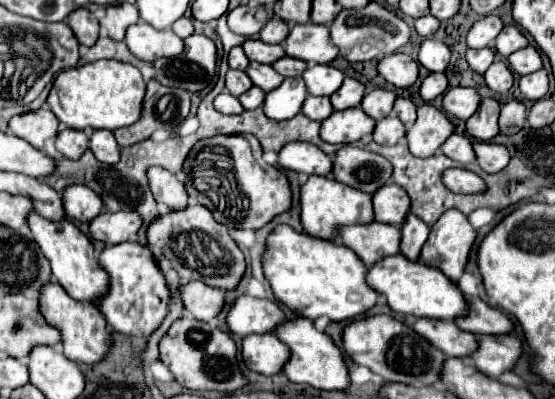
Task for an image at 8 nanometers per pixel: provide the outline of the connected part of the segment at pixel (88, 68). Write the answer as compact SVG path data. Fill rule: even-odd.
M102 59L98 63L86 63L80 69L64 69L54 79L48 95L52 113L70 129L108 129L116 131L128 127L142 117L142 99L146 93L146 81L140 71L130 63L118 63Z

